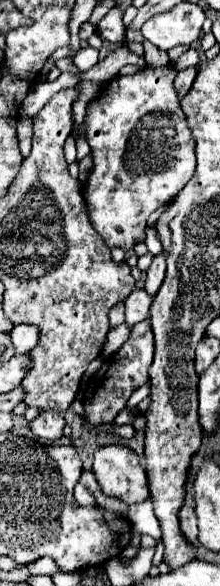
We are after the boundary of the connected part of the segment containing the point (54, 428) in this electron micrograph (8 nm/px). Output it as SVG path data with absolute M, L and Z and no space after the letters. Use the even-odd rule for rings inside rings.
M40 411L38 417L32 419L28 425L30 425L30 431L34 435L50 439L50 441L58 441L62 437L64 417L60 413L54 413L54 411Z

